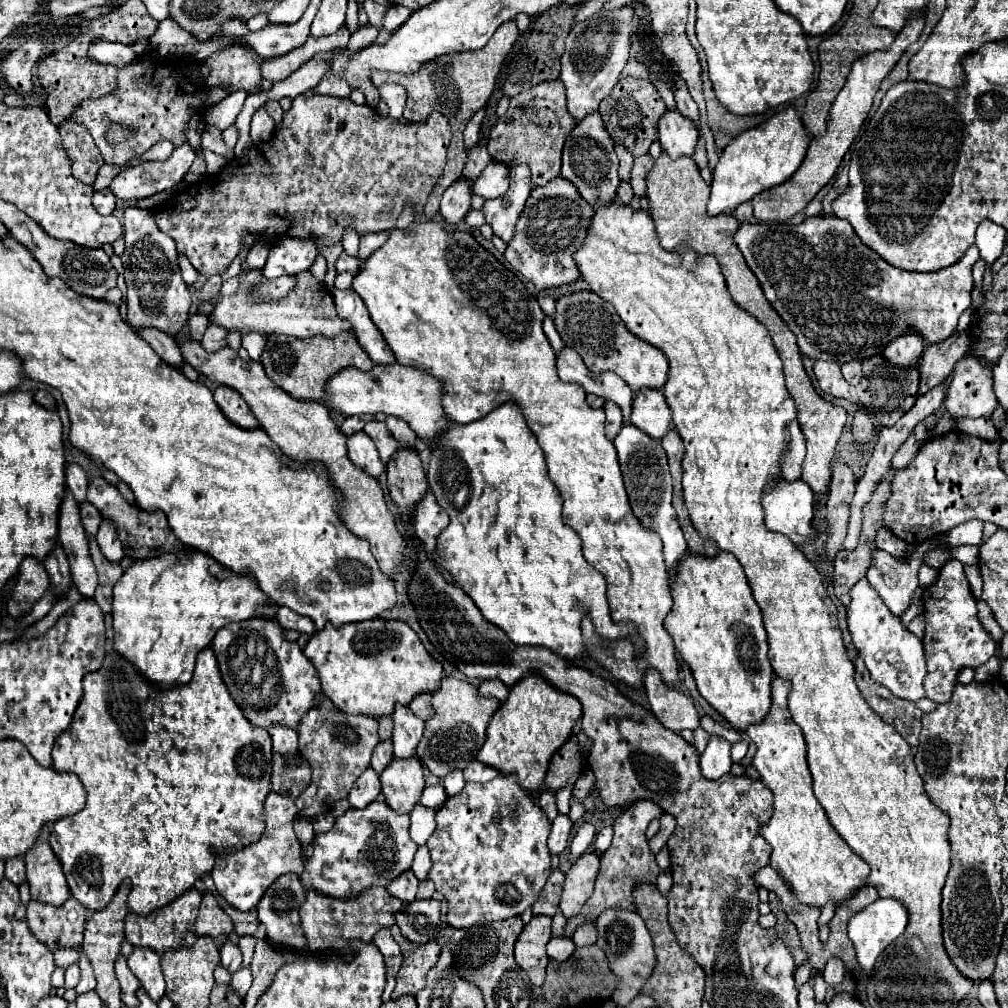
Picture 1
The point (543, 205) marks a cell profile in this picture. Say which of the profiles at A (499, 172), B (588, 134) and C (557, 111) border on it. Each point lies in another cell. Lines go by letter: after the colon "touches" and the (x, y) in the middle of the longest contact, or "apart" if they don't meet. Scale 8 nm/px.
A: apart
B: touches (576, 190)
C: touches (547, 182)

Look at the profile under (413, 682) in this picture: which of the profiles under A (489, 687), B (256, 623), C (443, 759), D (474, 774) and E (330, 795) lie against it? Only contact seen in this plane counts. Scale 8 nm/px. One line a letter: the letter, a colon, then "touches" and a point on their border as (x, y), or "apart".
A: apart
B: touches (314, 668)
C: touches (438, 685)
D: apart
E: touches (343, 710)

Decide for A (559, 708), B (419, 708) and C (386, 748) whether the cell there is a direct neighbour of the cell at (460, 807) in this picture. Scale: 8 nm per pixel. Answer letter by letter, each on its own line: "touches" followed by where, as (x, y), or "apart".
A: touches (518, 782)
B: apart
C: apart

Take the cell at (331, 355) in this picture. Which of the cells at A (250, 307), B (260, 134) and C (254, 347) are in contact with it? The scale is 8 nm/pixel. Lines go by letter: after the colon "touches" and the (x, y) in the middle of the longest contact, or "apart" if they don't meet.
A: touches (309, 336)
B: apart
C: touches (263, 348)

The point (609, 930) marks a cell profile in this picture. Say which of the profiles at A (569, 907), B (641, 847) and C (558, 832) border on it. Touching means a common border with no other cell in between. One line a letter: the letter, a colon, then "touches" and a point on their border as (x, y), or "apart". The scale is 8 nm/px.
A: apart
B: touches (614, 907)
C: apart

